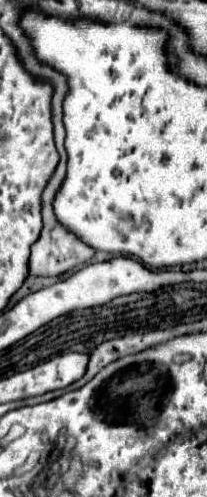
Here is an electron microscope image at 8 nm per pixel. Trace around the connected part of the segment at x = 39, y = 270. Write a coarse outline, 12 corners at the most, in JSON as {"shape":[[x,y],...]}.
{"shape":[[41,207],[43,229],[31,245],[29,275],[63,275],[93,249]]}

